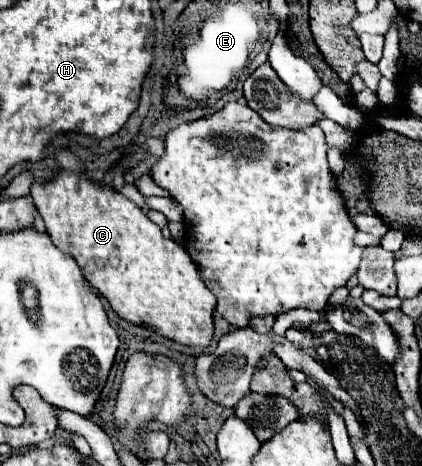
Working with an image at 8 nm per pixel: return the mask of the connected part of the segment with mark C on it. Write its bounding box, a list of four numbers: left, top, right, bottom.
[31,150,217,348]

